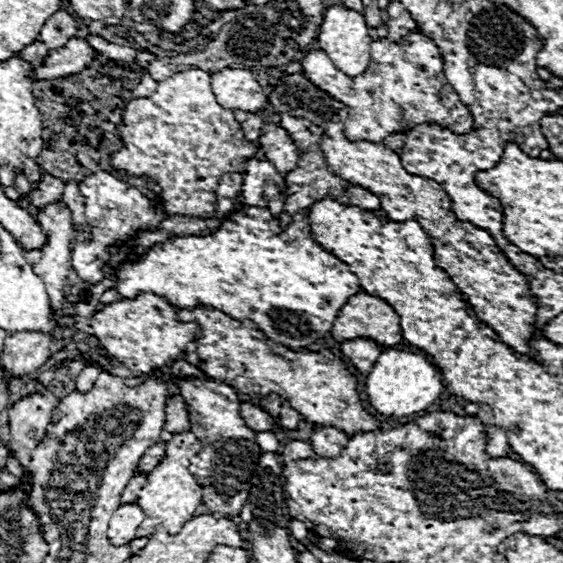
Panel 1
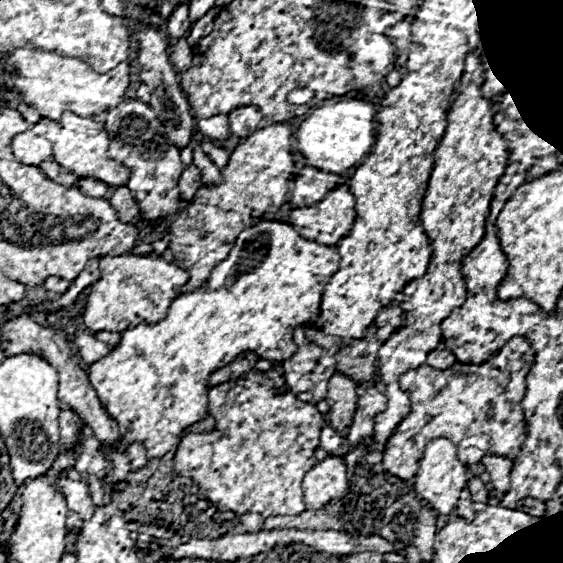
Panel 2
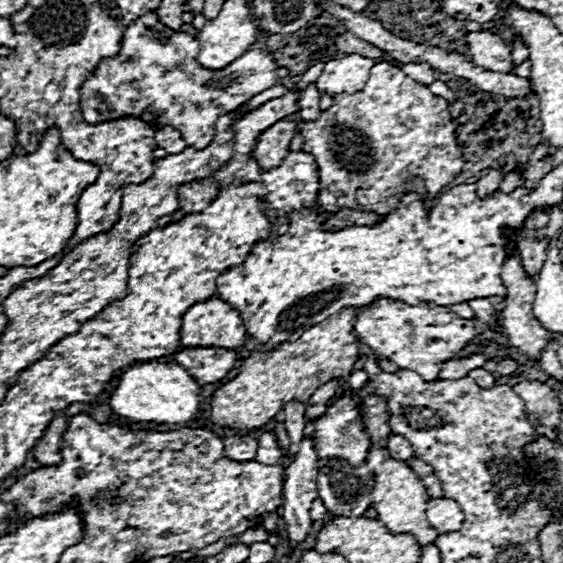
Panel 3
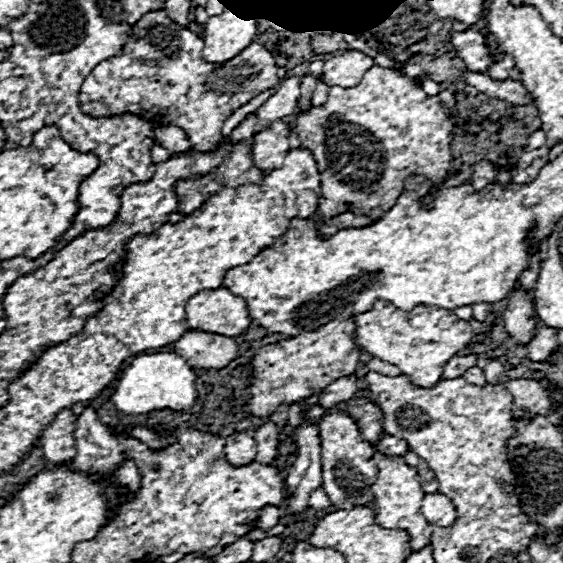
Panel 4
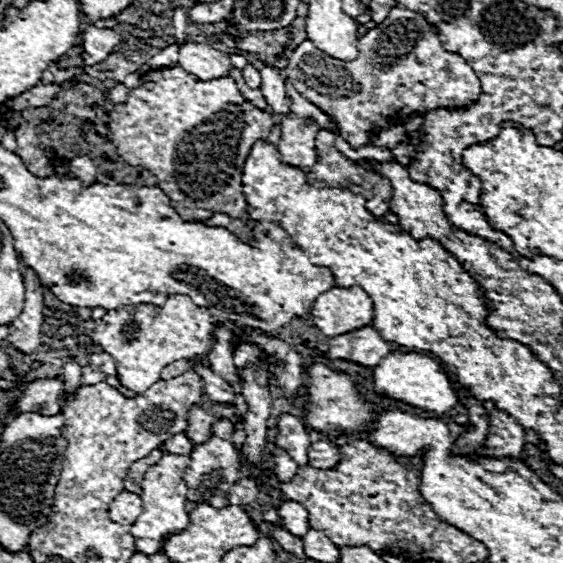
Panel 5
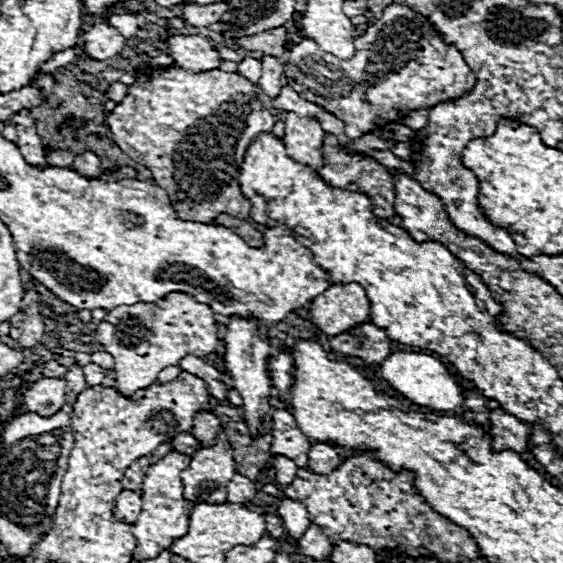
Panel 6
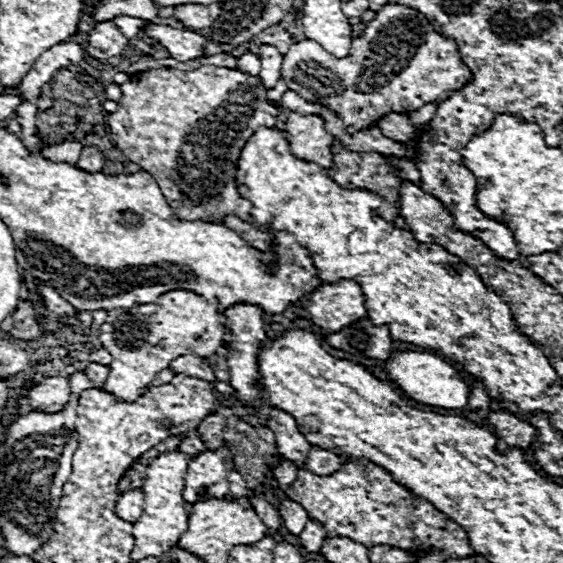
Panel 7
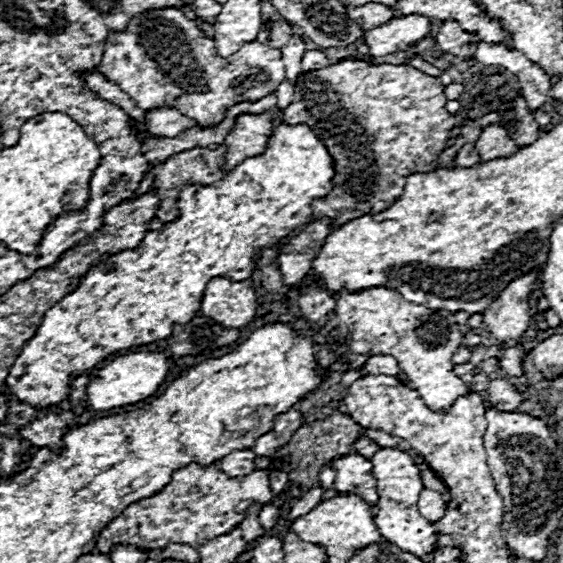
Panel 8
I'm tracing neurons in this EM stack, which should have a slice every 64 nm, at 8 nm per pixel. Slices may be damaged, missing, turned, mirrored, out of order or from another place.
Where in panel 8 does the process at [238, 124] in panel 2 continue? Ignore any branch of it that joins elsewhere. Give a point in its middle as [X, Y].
[239, 464]

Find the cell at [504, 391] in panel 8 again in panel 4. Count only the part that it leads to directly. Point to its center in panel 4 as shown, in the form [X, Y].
[528, 397]

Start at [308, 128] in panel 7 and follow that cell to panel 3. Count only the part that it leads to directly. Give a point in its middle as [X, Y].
[271, 145]

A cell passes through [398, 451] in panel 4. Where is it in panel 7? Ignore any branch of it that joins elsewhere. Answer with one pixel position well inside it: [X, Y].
[193, 446]

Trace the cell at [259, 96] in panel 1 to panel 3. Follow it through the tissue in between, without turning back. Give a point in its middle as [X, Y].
[348, 75]

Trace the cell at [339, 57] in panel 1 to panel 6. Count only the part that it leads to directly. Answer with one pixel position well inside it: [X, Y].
[324, 22]

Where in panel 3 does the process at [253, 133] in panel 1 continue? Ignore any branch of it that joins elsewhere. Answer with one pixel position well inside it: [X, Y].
[308, 100]

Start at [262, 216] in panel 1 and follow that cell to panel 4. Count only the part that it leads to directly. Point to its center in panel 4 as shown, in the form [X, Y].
[468, 249]

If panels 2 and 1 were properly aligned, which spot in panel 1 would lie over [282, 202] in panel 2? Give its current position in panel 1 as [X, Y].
[333, 351]

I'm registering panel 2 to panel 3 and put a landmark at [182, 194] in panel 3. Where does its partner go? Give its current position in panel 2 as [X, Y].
[405, 316]

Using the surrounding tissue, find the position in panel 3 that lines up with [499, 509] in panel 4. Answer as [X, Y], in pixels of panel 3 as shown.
[506, 510]

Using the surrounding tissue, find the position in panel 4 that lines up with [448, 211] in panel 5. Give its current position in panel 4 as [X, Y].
[114, 211]

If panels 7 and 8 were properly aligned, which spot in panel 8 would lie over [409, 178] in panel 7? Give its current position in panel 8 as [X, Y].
[153, 178]

